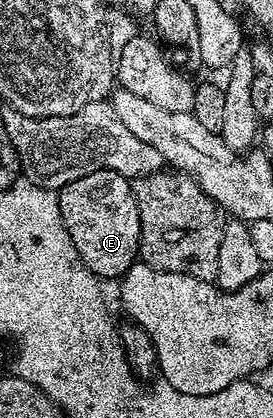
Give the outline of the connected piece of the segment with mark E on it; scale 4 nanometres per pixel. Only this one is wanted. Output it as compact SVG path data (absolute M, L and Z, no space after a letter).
M99 169L66 183L58 196L62 223L66 223L66 231L70 231L82 263L101 279L123 278L126 270L137 264L140 251L140 220L132 181L118 171Z

